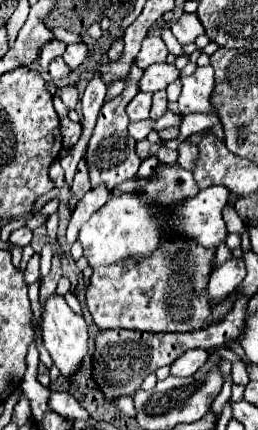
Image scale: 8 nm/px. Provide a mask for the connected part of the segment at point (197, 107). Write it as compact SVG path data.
M212 65L198 67L192 75L182 77L182 93L178 99L180 113L208 113L208 115L218 115L216 107L212 105L212 95L214 95L214 69Z

